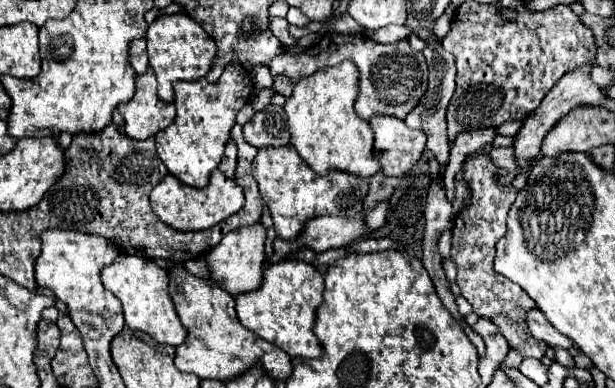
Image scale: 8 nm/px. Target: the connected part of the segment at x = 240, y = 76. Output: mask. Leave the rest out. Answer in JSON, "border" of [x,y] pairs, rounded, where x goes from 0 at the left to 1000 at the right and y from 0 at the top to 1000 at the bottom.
{"border":[[[369,168],[356,214],[340,214],[337,204],[324,209],[285,209],[285,276],[288,302],[268,338],[252,348],[255,394],[262,415],[272,425],[275,446],[311,482],[333,482],[340,472],[340,451],[359,420],[366,369],[376,358],[376,332],[382,322],[382,302],[389,281],[405,265],[411,240],[411,209],[398,173]]]}

